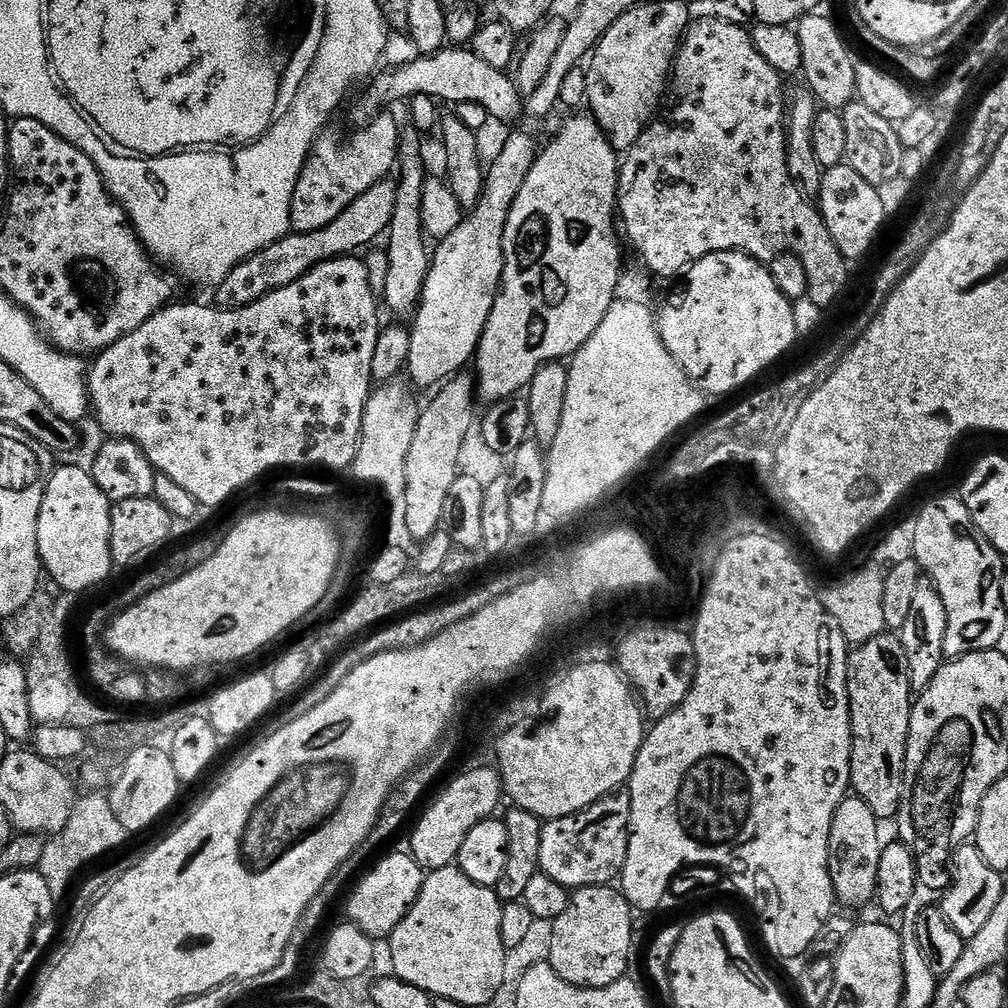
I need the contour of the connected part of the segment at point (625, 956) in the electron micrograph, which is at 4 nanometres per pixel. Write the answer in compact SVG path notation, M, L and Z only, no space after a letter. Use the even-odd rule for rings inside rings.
M612 886L577 888L571 893L566 911L551 921L552 941L548 944L547 963L566 982L579 988L605 988L629 975L628 959L632 956L632 915L634 909L624 893Z

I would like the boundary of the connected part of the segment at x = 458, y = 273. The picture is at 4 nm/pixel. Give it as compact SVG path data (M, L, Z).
M510 133L500 153L487 165L484 189L475 208L431 253L428 277L410 324L412 336L406 376L418 387L433 389L457 373L463 373L473 363L482 330L486 330L490 310L494 310L496 295L500 292L506 222L514 198L518 198L518 190L522 190L522 182L526 182L537 155L538 143L530 133Z

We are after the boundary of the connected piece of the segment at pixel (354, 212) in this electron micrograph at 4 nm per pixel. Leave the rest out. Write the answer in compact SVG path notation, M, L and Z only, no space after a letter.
M389 178L370 186L362 198L354 198L330 226L322 226L322 230L309 232L292 232L278 242L263 248L258 254L246 258L221 282L215 289L215 303L221 308L241 308L253 304L267 292L282 290L282 286L290 286L302 278L302 274L309 272L327 260L339 256L350 256L375 245L376 240L385 235L390 226L390 218L394 218L394 202L396 201L395 179Z

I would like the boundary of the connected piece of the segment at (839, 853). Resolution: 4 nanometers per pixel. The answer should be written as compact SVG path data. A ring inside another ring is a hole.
M846 798L834 814L830 830L830 850L828 851L828 869L832 875L832 885L836 891L837 901L843 904L864 904L871 901L876 894L878 862L880 861L881 821L858 798Z

